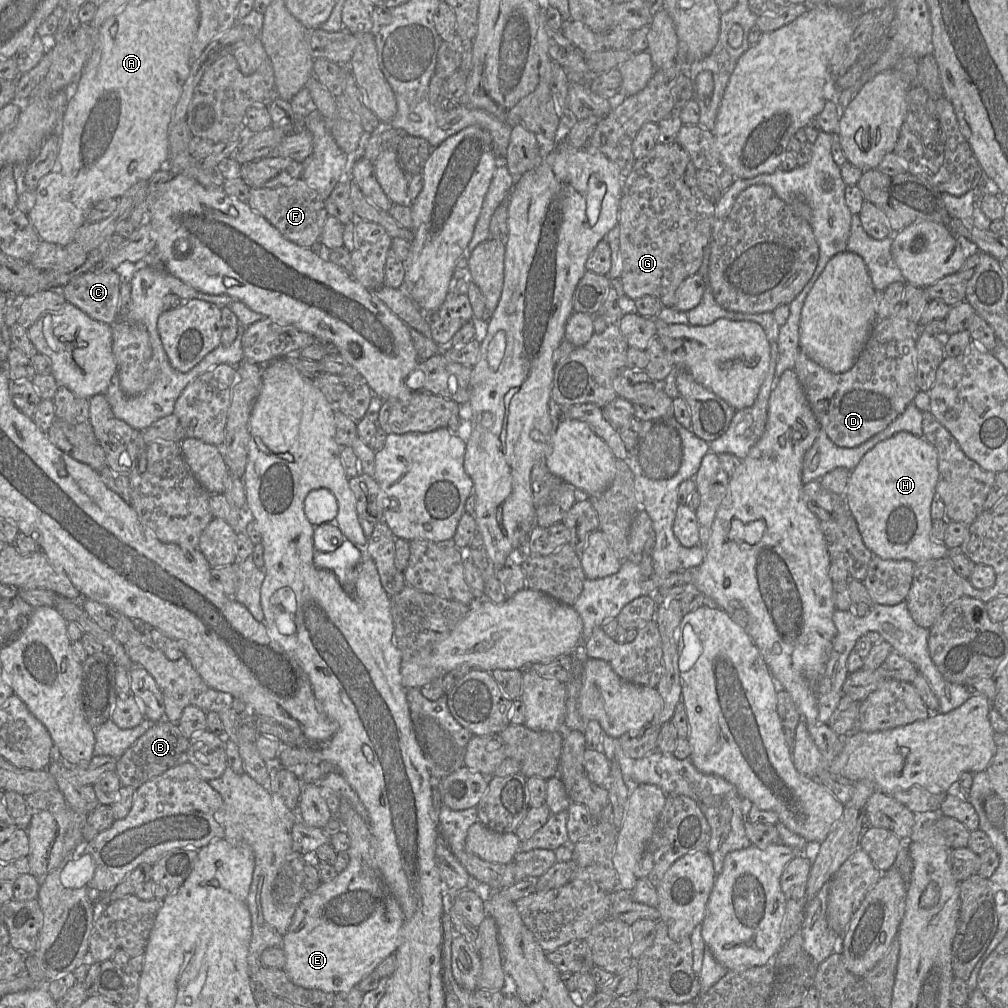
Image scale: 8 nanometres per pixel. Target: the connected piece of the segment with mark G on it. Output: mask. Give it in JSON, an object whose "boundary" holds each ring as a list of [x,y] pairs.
{"boundary":[[[674,141],[667,144],[656,143],[656,145],[644,157],[635,159],[631,172],[623,179],[617,224],[620,229],[620,254],[623,263],[621,282],[625,295],[632,301],[646,295],[651,295],[658,298],[664,307],[673,308],[677,288],[687,277],[697,273],[702,264],[704,247],[709,243],[712,233],[715,202],[708,198],[698,187],[696,171],[697,169],[692,163],[688,153]]]}

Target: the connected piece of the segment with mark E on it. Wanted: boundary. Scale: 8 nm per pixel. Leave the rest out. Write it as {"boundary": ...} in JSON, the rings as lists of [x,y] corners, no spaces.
{"boundary":[[[340,799],[337,817],[350,838],[347,850],[349,863],[333,880],[322,882],[311,893],[306,893],[298,904],[281,947],[286,956],[283,970],[296,985],[307,989],[337,993],[356,986],[389,955],[399,944],[403,925],[400,905],[377,866],[373,837],[368,823],[346,800]]]}

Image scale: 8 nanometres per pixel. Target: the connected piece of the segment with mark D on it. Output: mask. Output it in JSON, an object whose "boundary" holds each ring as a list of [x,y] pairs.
{"boundary":[[[876,290],[876,315],[875,315],[875,319],[874,319],[874,325],[871,330],[870,336],[865,344],[865,347],[863,348],[861,354],[859,355],[856,363],[850,370],[843,372],[843,373],[833,373],[833,372],[823,368],[822,366],[820,366],[813,360],[811,360],[801,350],[799,350],[799,352],[797,353],[796,358],[795,358],[795,365],[794,365],[793,370],[795,371],[797,377],[798,377],[800,385],[808,400],[808,403],[809,403],[817,421],[819,422],[821,428],[823,430],[825,430],[828,437],[837,446],[853,448],[853,447],[856,447],[856,446],[864,443],[866,440],[871,438],[873,435],[884,430],[900,414],[902,414],[904,412],[904,410],[906,409],[906,407],[913,401],[914,397],[916,396],[917,392],[919,391],[919,389],[916,385],[916,354],[917,354],[916,343],[919,338],[919,335],[920,335],[920,329],[921,329],[920,324],[911,322],[902,315],[900,303],[898,303],[897,305],[891,305],[885,299],[884,291]]]}

